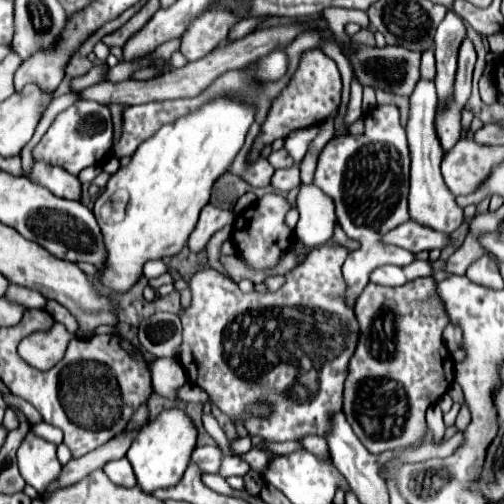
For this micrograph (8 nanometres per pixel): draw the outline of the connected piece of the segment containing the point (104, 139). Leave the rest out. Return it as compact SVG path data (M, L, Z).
M79 99L75 105L71 105L69 109L61 111L55 117L47 133L33 147L33 159L35 161L43 159L51 165L63 167L73 175L79 175L81 169L103 161L103 157L111 149L111 141L113 141L113 123L111 123L109 109L97 101Z

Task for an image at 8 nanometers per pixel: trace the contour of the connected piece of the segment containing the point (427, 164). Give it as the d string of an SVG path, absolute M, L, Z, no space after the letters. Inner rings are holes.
M421 79L411 95L411 111L409 111L409 121L407 121L407 139L409 139L409 151L411 151L409 213L413 221L451 235L463 223L463 209L455 203L455 195L447 189L441 177L439 165L443 159L443 151L435 135L435 109L437 109L435 85L433 81Z

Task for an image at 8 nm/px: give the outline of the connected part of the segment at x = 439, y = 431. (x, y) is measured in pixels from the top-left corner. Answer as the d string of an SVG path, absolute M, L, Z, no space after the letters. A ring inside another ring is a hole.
M439 405L427 409L427 427L433 435L433 443L441 443L445 435L445 423L443 423L443 411L439 409Z

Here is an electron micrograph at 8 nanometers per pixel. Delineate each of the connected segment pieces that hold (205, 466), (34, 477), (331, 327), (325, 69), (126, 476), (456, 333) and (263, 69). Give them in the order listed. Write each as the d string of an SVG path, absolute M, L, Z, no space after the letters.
M197 447L193 451L193 463L199 465L203 473L219 473L223 453L219 447Z
M33 431L25 435L17 449L19 473L25 483L35 487L39 493L47 489L47 483L51 483L51 479L59 477L61 463L57 461L55 449L57 447L53 443L37 437Z
M321 245L321 247L315 247L307 261L297 265L295 269L291 269L289 273L285 273L285 285L275 291L275 293L243 293L235 281L223 277L221 273L217 273L215 269L201 269L197 271L191 281L189 281L189 289L191 289L191 295L193 295L193 303L191 303L191 309L187 309L183 315L181 315L181 323L183 323L183 345L177 353L177 357L181 359L181 365L185 367L189 379L199 385L211 399L213 403L229 417L241 417L245 407L251 403L251 401L261 401L261 399L267 399L273 407L275 407L275 413L269 417L269 419L247 419L245 421L245 427L249 431L251 437L259 437L261 441L265 443L283 443L283 441L301 441L303 437L309 437L309 435L319 435L319 437L325 437L331 429L331 417L341 411L343 407L343 383L347 379L347 367L349 367L349 359L351 355L355 353L355 347L357 347L357 341L359 341L359 321L355 317L355 311L353 307L345 301L345 281L343 281L343 273L341 273L341 265L343 265L343 259L347 257L347 249L341 247L341 245Z
M321 49L305 51L301 55L299 67L297 67L295 75L289 79L287 87L277 95L277 99L271 101L269 115L261 125L261 133L253 141L253 147L247 155L247 159L251 159L251 163L253 163L255 159L259 159L261 149L265 145L271 145L275 139L285 139L295 129L313 127L313 125L321 123L323 119L327 119L327 115L331 115L331 111L335 111L341 103L341 89L343 89L341 73L335 67L335 61L331 57L327 57Z
M127 457L123 459L115 459L111 463L107 463L103 467L103 471L109 475L109 479L115 483L115 485L121 485L121 487L135 487L137 481L135 481L135 473L131 471L131 463Z
M453 323L447 325L445 331L443 331L443 341L445 341L445 345L447 345L447 349L449 349L451 353L453 353L455 349L459 349L459 347L461 347L461 331L459 331L459 327L455 327Z
M279 47L275 49L275 53L269 53L257 61L255 77L259 81L275 81L283 77L285 71L287 71L287 55L283 53L283 47Z

